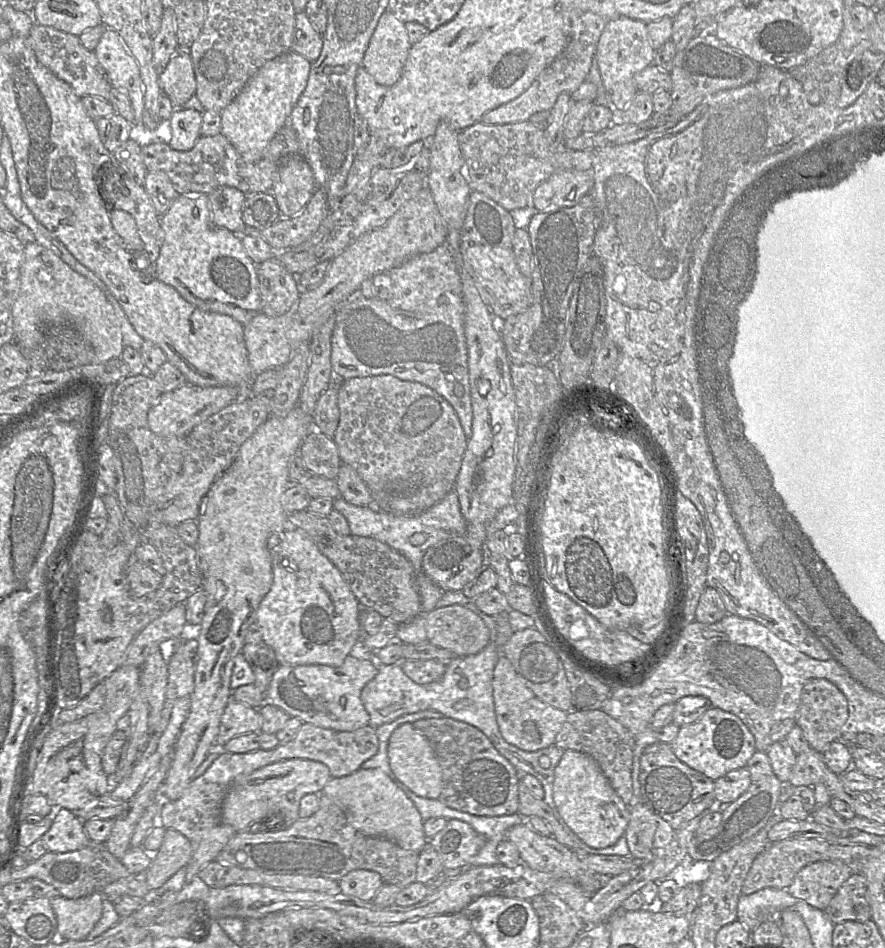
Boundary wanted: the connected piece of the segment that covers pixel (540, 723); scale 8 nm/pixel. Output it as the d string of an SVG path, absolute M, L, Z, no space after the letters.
M505 655L499 657L493 671L493 697L498 727L508 743L529 752L554 745L567 712L537 698L524 684Z

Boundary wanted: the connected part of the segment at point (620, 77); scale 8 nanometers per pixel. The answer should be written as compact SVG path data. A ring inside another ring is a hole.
M628 16L607 22L597 44L595 59L606 92L619 111L624 110L637 94L634 76L654 62L655 52L648 36L647 23Z

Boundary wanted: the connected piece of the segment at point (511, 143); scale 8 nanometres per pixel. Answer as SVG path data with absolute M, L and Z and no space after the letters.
M530 120L507 124L478 121L458 131L458 142L471 190L486 194L508 211L531 206L536 188L558 170L591 170L595 157L593 150L563 148L551 152L545 127Z

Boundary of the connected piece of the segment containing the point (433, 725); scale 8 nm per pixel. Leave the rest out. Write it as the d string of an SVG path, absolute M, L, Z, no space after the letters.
M452 718L420 719L412 723L413 728L426 736L442 769L442 792L439 800L452 809L477 816L503 816L518 812L518 785L521 774L493 746L478 728Z

